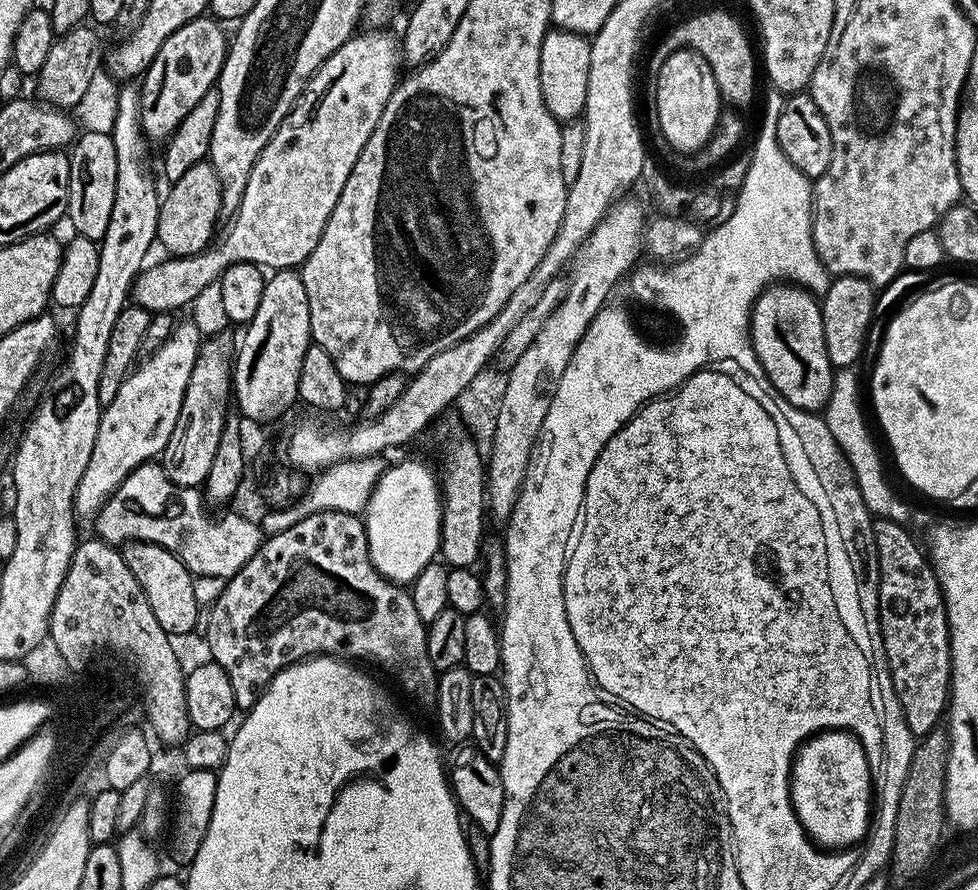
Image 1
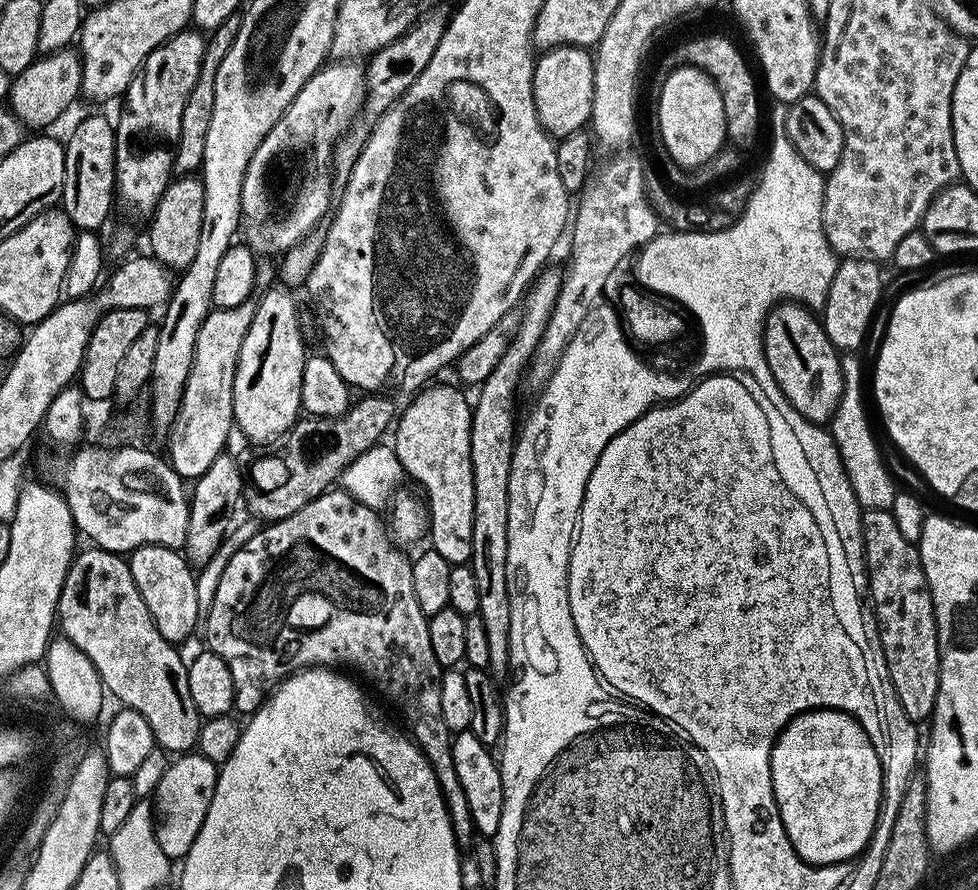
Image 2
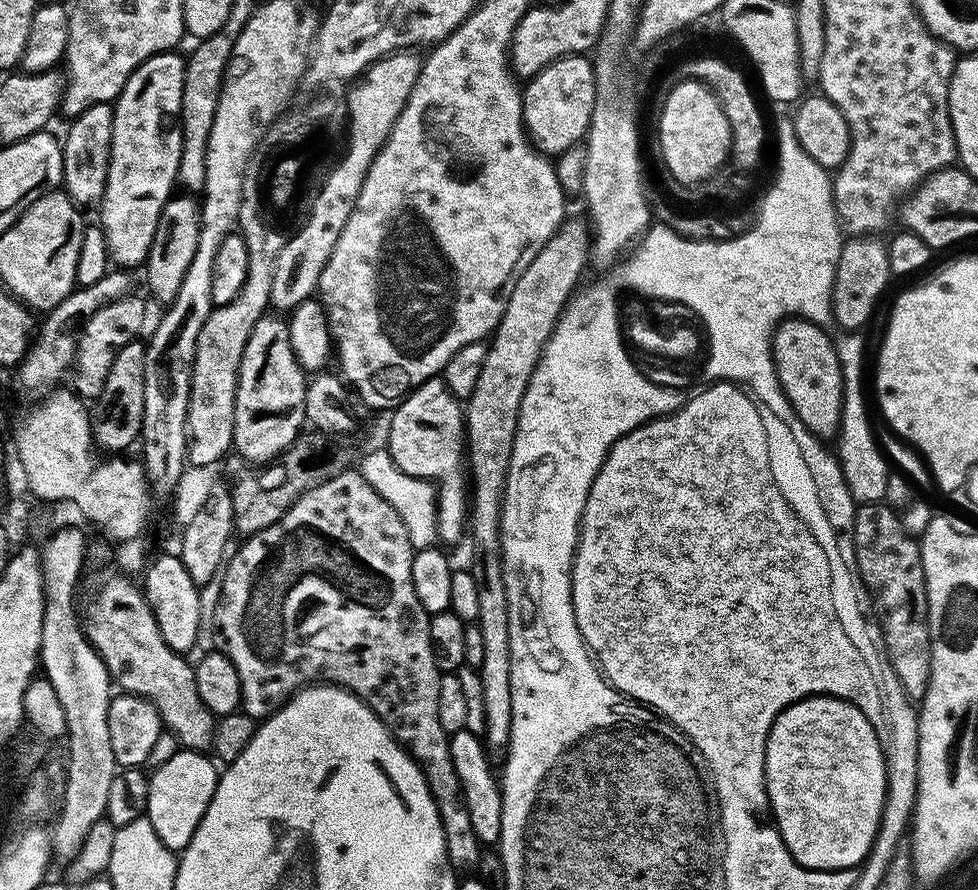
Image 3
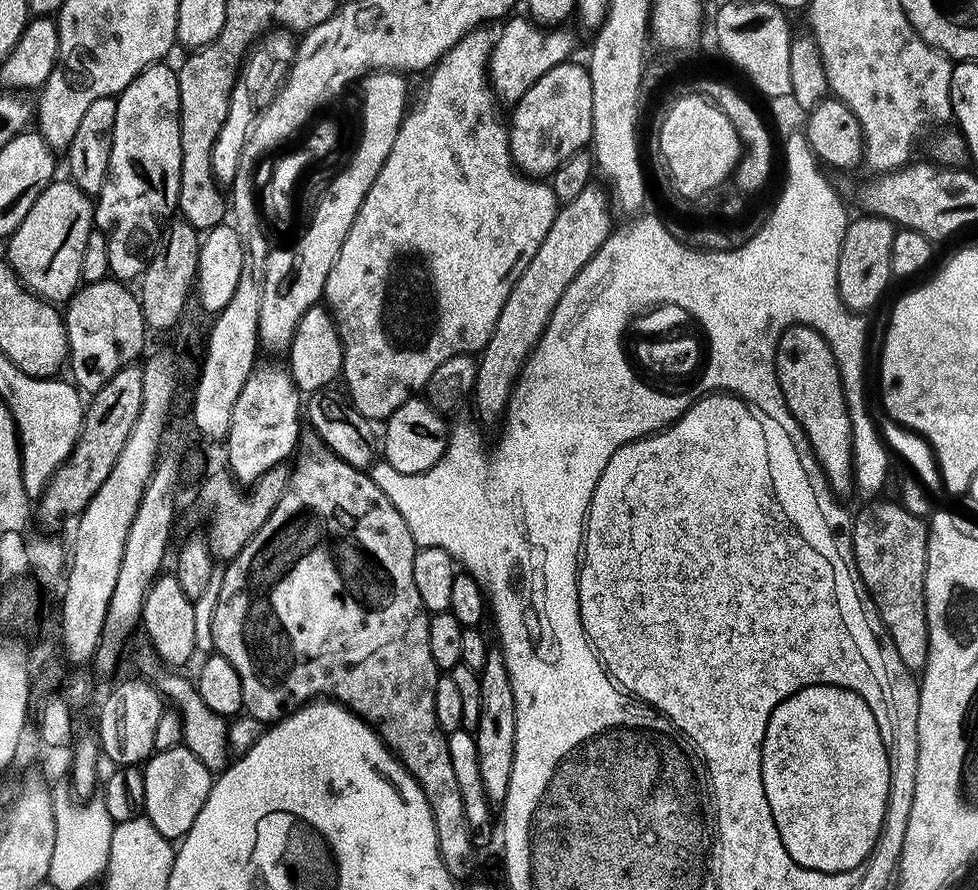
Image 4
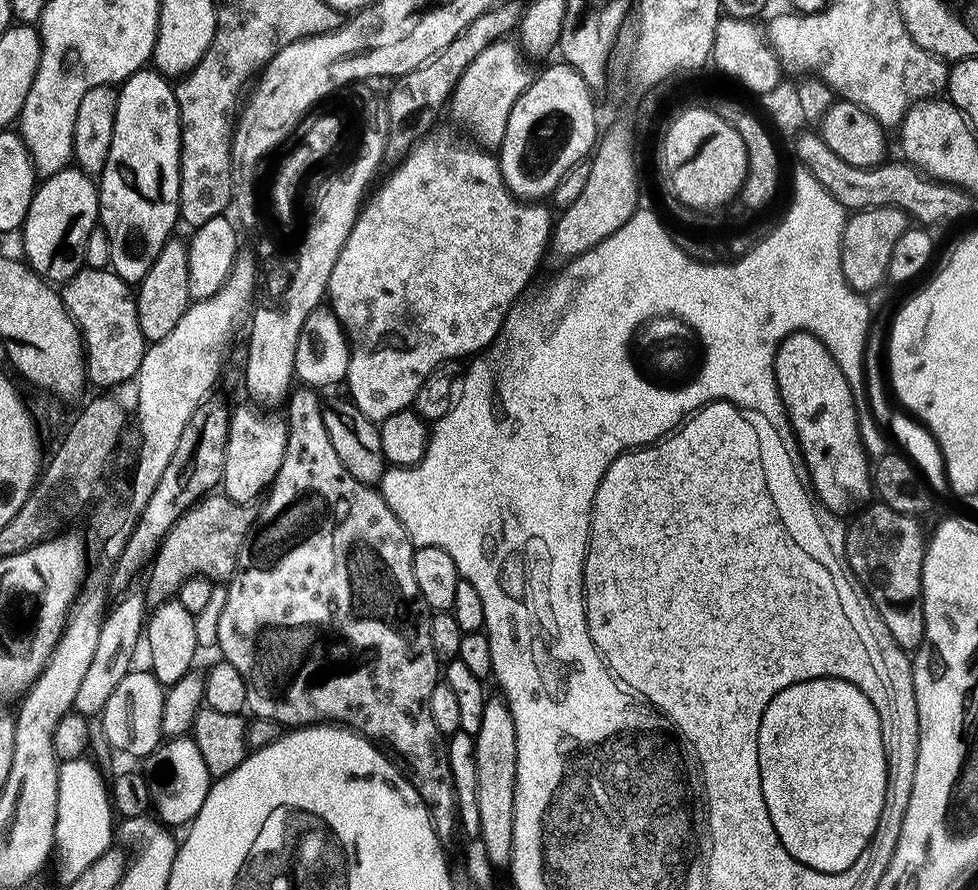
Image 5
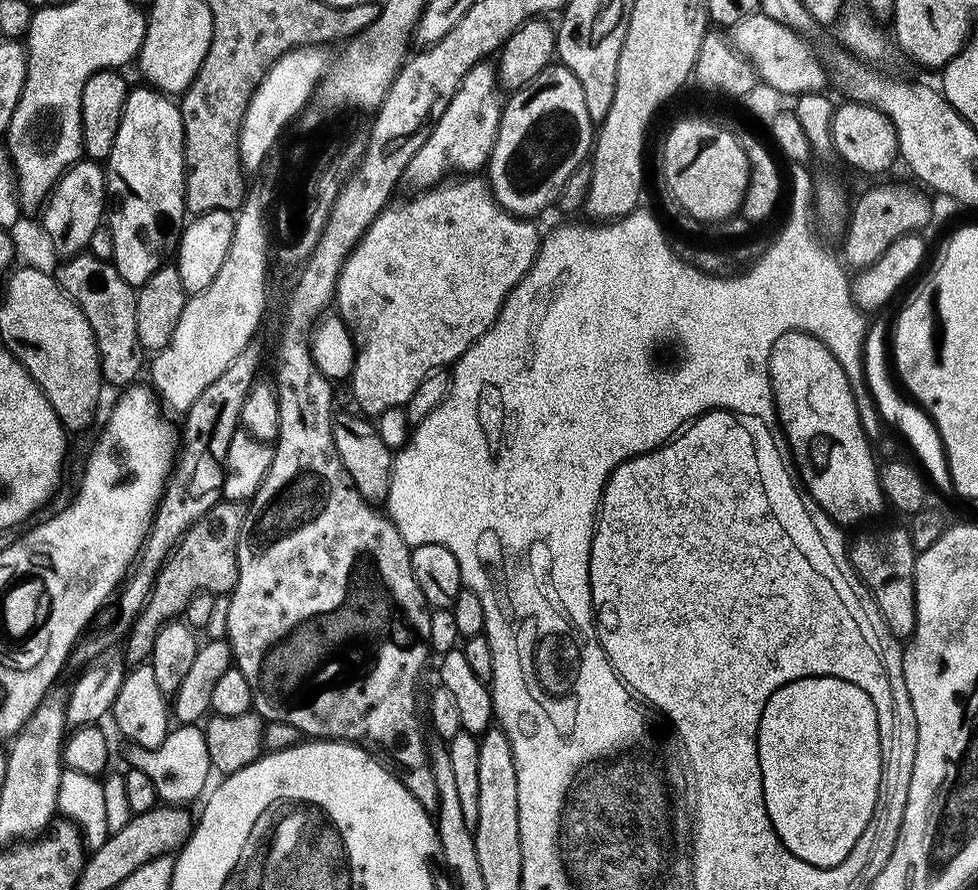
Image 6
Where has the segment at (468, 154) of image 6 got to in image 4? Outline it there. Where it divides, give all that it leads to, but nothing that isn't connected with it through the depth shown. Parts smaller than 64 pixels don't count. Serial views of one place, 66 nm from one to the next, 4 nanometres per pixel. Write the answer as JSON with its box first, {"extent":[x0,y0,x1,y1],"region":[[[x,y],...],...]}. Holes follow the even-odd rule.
{"extent":[488,16,576,106],"region":[[[516,16],[503,21],[504,29],[495,37],[492,52],[488,55],[488,82],[493,93],[508,106],[516,101],[554,66],[565,63],[576,48],[576,36],[564,26],[541,26],[531,18]]]}

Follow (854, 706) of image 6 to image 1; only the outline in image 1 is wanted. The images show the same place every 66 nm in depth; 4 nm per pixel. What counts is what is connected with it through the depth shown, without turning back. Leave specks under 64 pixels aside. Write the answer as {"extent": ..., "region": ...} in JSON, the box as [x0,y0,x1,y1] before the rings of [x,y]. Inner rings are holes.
{"extent":[791,729,874,850],"region":[[[825,729],[804,741],[792,764],[791,800],[799,822],[826,850],[842,850],[861,843],[871,827],[874,774],[864,748],[851,731]]]}

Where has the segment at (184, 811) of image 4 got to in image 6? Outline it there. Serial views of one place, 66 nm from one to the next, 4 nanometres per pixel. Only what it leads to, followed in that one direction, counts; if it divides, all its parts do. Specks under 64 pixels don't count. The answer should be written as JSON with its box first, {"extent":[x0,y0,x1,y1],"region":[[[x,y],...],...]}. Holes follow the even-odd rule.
{"extent":[122,724,212,806],"region":[[[186,724],[173,727],[165,740],[156,750],[142,747],[140,744],[127,741],[122,756],[125,765],[140,769],[153,782],[157,799],[170,806],[184,806],[198,797],[210,774],[212,763],[203,729],[199,725]]]}

